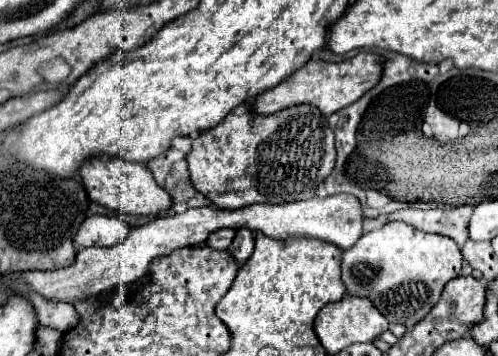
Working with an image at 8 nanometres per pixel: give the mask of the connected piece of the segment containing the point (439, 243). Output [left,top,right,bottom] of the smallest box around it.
[343,222,463,328]

